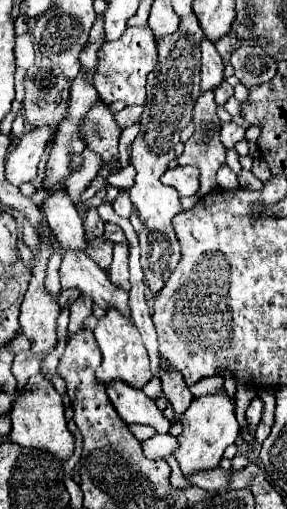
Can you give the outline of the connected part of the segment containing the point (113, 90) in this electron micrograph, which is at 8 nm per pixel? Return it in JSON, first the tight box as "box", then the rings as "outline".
{"box":[93,28,157,104],"outline":[[[127,28],[125,34],[119,40],[105,42],[99,50],[99,62],[97,62],[97,74],[93,78],[95,88],[105,104],[111,102],[125,102],[125,104],[145,104],[145,80],[147,74],[157,64],[157,46],[155,46],[155,34],[145,28]]]}

